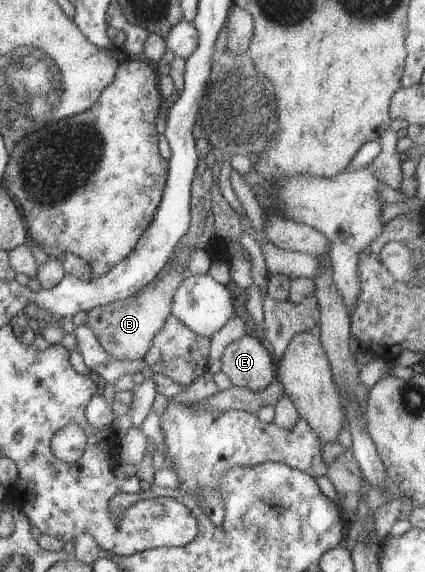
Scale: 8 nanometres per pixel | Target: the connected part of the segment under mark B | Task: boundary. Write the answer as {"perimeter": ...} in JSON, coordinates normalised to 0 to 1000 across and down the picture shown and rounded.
{"perimeter":[[[421,434],[402,446],[400,467],[381,469],[344,498],[315,516],[261,526],[256,531],[228,533],[207,542],[200,568],[231,594],[235,607],[273,631],[320,631],[336,628],[351,612],[365,582],[405,549],[402,530],[421,495],[440,484],[435,469],[445,458],[449,434]]]}

